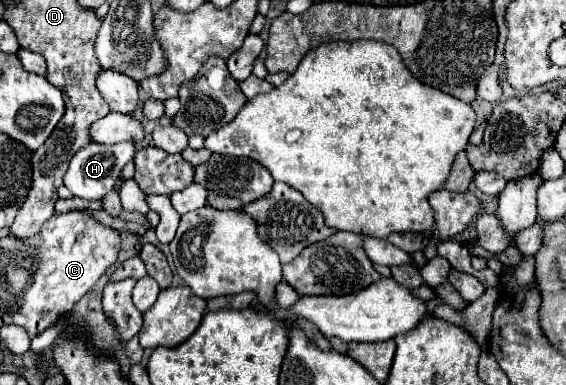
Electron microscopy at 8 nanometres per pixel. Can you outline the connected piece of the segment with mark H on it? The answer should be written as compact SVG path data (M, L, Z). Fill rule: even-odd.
M121 142L117 146L101 146L101 144L87 144L73 158L69 160L69 170L63 176L63 184L83 200L101 200L109 190L113 190L117 176L121 174L123 166L133 160L135 148L133 142Z

